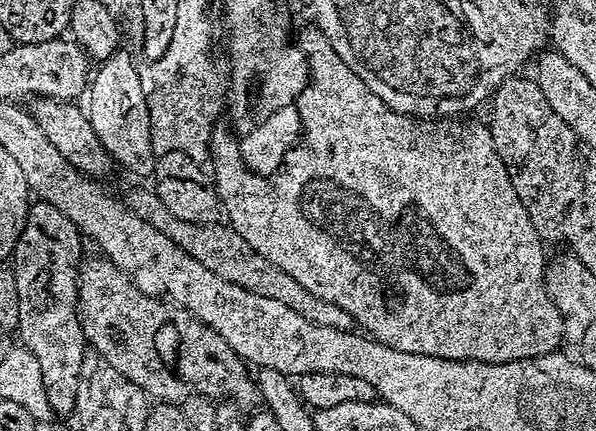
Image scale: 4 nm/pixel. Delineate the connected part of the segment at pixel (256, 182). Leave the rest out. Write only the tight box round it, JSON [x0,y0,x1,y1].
[210,27,564,363]

